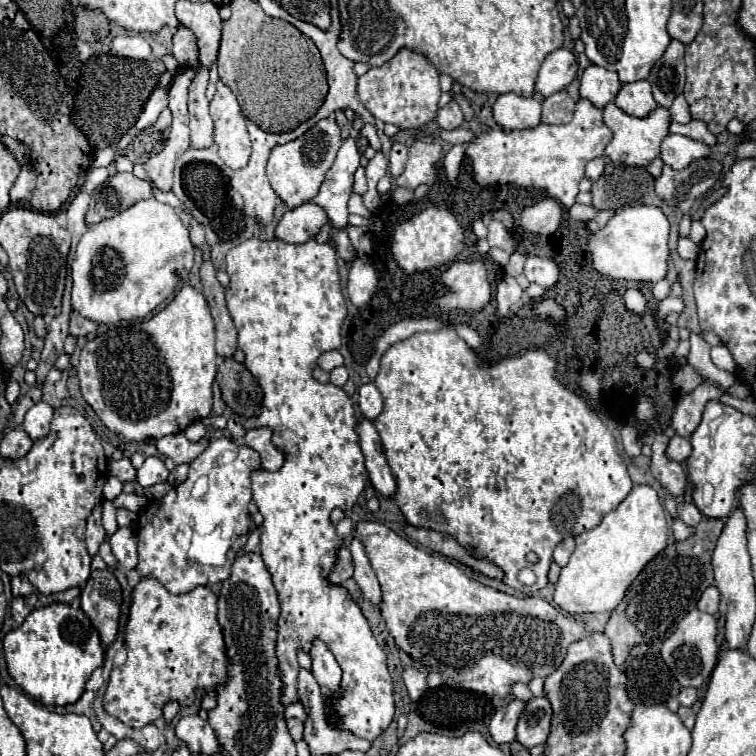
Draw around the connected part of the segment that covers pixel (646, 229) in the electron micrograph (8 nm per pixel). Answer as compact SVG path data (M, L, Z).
M629 206L619 210L597 234L589 236L589 252L593 268L617 280L659 282L667 274L669 264L669 220L657 206Z

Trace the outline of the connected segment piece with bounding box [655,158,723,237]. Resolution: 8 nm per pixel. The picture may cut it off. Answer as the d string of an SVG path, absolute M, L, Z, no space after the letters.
M699 158L685 170L673 170L663 166L663 174L655 180L655 192L669 206L677 206L683 217L679 224L679 236L688 237L691 228L691 206L705 196L723 176L723 166L711 158Z

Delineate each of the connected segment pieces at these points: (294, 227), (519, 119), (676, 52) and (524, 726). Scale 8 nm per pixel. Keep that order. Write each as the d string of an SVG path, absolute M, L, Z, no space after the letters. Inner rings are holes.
M307 202L295 210L285 212L275 234L279 240L285 240L289 244L303 244L309 238L317 236L327 222L331 222L327 212L315 202Z
M513 92L499 94L493 104L493 118L503 130L535 128L541 120L541 102L537 98L523 98Z
M671 40L665 54L655 62L649 74L649 84L653 88L653 98L659 106L669 108L673 98L683 92L685 84L685 46L679 40Z
M545 696L529 700L517 724L517 742L525 748L545 744L551 728L551 714L553 710Z

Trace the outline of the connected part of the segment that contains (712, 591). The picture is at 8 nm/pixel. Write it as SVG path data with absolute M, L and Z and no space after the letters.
M709 586L701 594L701 598L697 602L697 608L701 612L707 612L707 614L717 614L717 610L719 610L719 590L715 586Z

